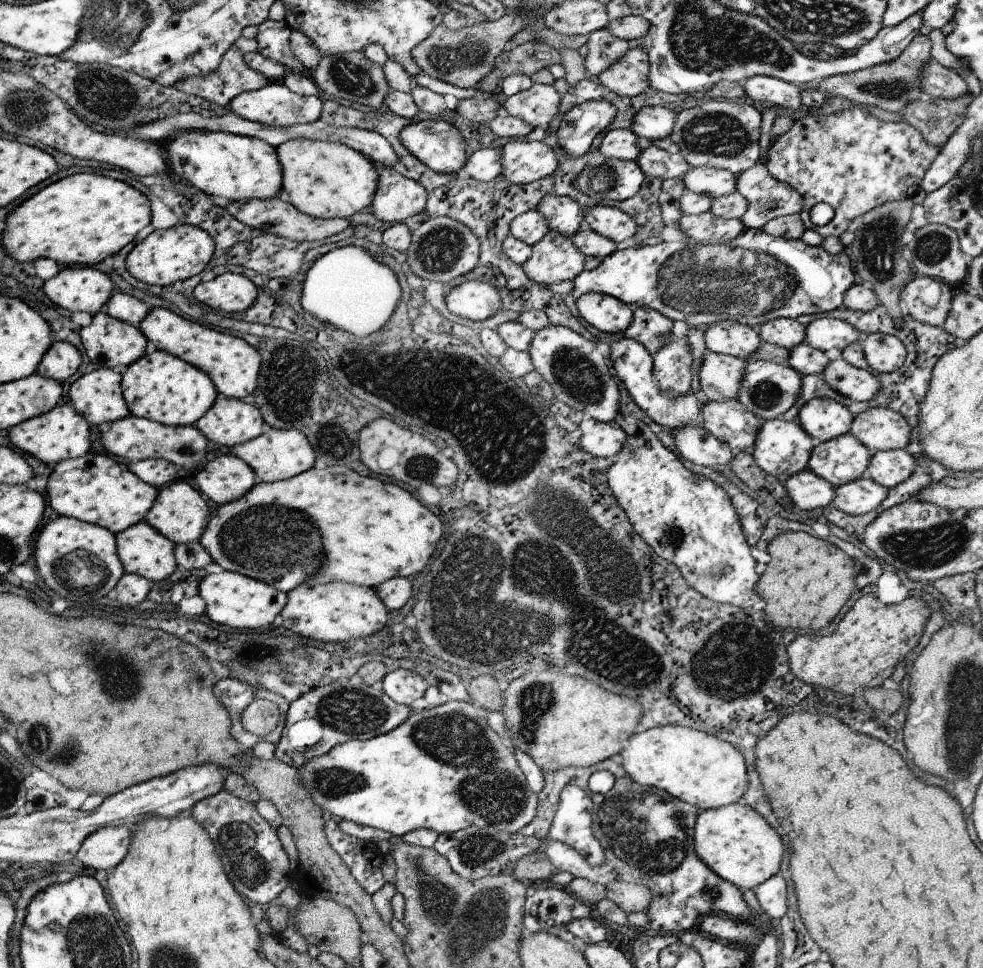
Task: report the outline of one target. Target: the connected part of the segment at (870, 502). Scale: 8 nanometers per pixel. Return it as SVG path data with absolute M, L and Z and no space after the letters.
M859 479L835 487L832 502L838 510L849 515L864 515L871 510L878 510L884 502L888 489L872 479Z

